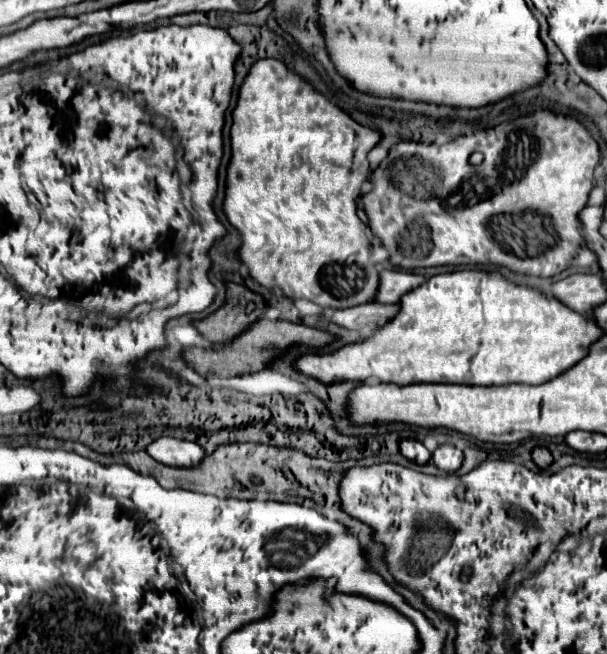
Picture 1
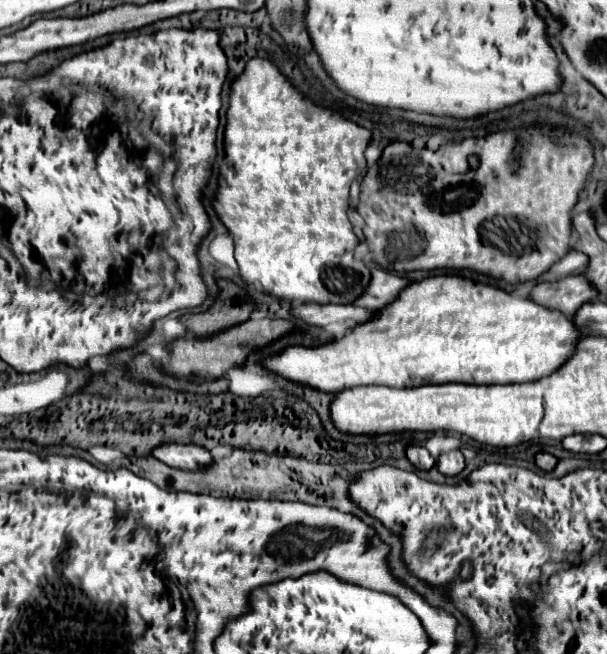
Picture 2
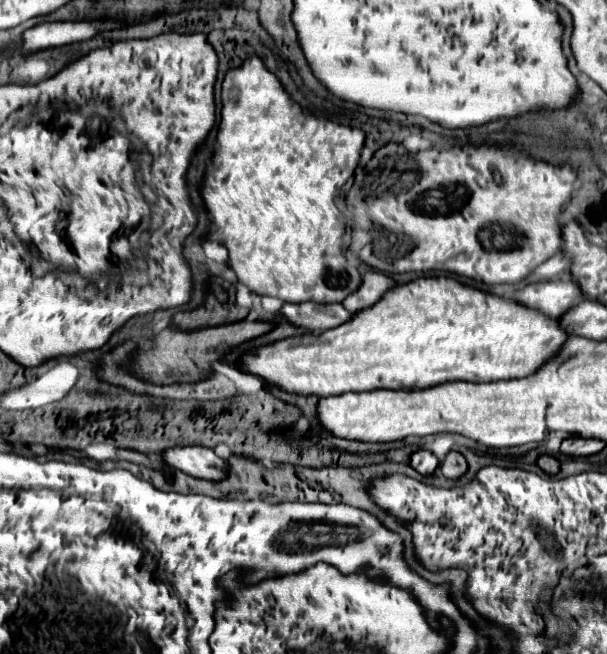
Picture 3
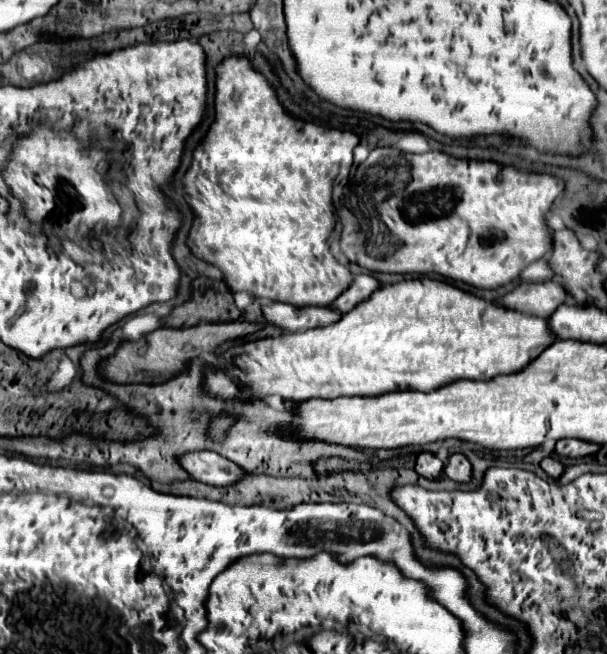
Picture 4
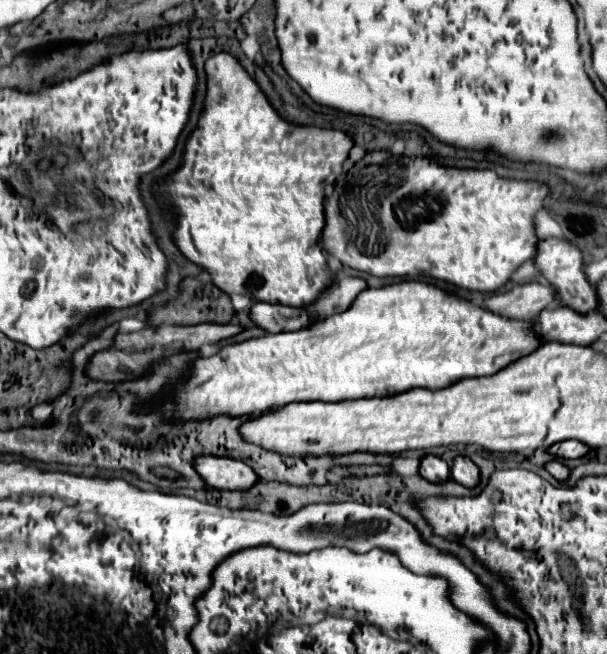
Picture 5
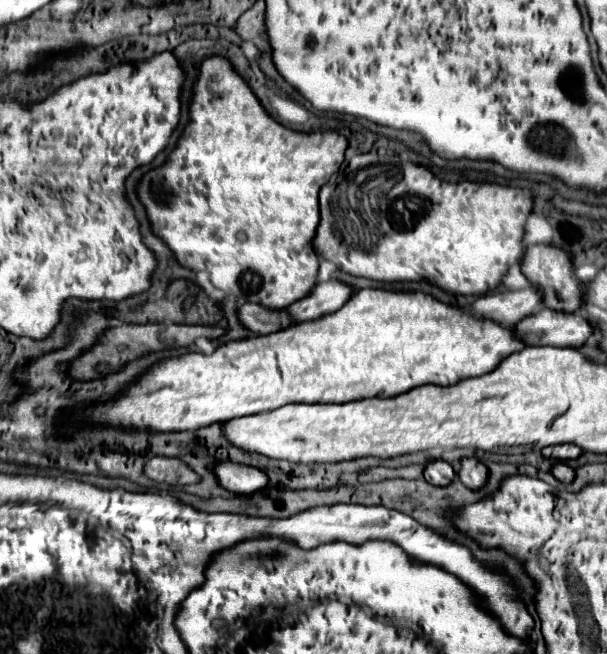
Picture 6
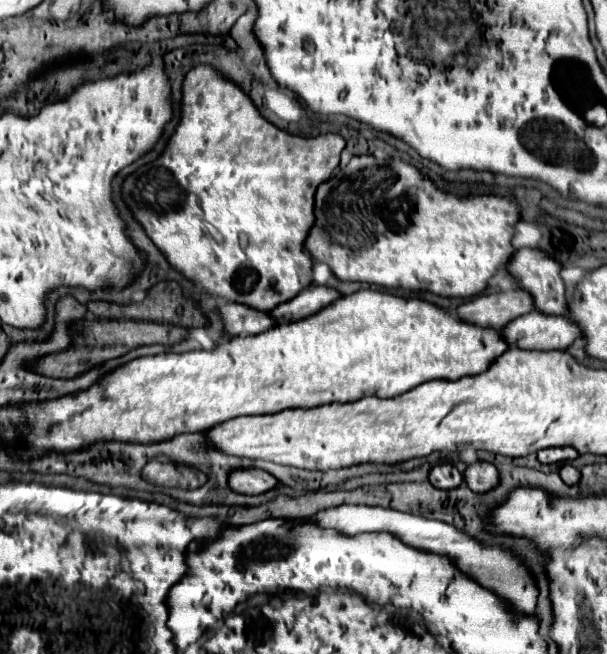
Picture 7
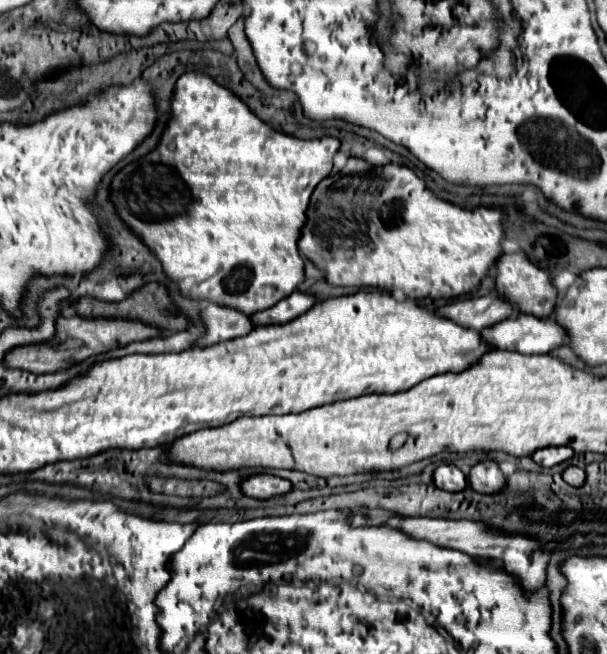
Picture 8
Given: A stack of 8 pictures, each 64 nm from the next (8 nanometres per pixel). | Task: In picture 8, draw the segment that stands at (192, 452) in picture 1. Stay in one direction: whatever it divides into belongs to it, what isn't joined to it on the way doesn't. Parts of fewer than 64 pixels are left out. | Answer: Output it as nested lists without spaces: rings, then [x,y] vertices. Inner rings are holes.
[[[252,474],[252,476],[242,478],[240,488],[242,488],[242,492],[246,496],[270,498],[270,496],[276,496],[276,494],[292,490],[292,484],[288,484],[288,480],[272,476],[272,474]]]

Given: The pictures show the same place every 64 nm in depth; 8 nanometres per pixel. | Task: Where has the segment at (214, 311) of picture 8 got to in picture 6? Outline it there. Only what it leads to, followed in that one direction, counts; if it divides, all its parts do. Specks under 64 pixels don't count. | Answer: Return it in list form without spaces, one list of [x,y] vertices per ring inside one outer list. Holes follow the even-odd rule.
[[[244,304],[238,310],[238,316],[246,328],[250,328],[254,334],[268,334],[278,332],[292,326],[294,320],[290,312],[286,310],[272,310],[260,304]]]

